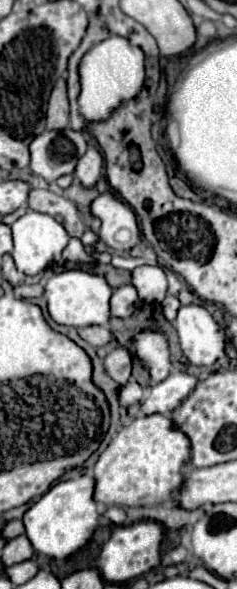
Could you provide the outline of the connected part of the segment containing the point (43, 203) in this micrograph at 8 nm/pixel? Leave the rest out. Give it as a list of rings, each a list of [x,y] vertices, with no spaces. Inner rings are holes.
[[[33,188],[29,192],[29,208],[35,212],[43,212],[53,216],[59,224],[63,224],[63,228],[67,230],[69,236],[81,238],[85,232],[85,224],[81,222],[79,214],[77,214],[77,206],[75,202],[63,198],[61,194],[55,194],[51,190],[39,190]]]

